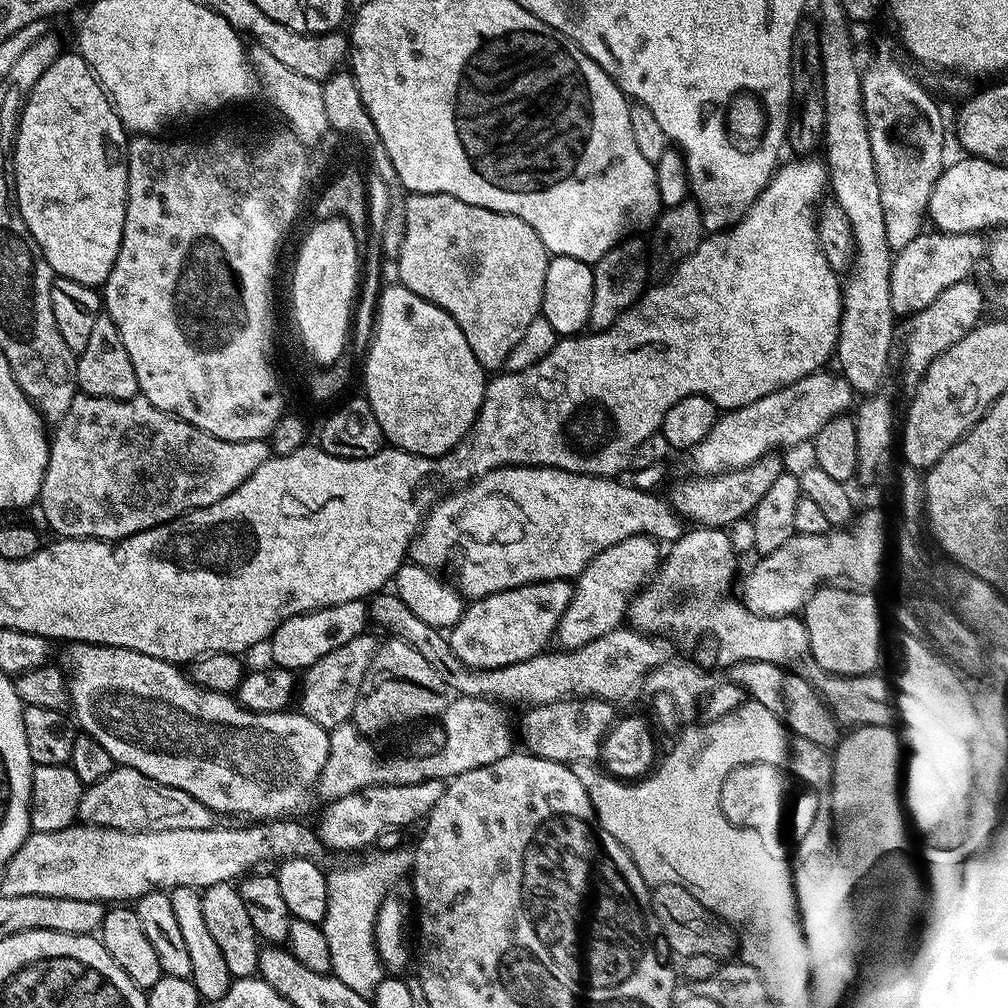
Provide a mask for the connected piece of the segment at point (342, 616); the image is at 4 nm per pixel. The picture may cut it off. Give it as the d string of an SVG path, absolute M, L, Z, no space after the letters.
M343 600L313 612L299 612L290 618L282 618L282 622L278 622L274 630L270 630L266 641L267 659L274 664L314 665L361 627L360 606L356 600Z

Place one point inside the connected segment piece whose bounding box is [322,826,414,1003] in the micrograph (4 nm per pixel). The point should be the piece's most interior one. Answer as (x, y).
(352, 886)

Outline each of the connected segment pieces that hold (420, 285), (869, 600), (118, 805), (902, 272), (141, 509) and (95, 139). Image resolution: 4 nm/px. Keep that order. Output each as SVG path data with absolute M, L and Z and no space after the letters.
M409 191L408 201L408 225L406 226L406 244L402 250L401 280L403 291L409 292L413 300L426 302L428 308L433 308L441 316L449 316L452 323L458 326L462 334L466 334L466 342L470 342L470 350L474 350L474 358L485 370L500 370L504 368L506 357L510 350L517 344L518 338L522 338L526 326L534 322L536 316L541 315L542 286L546 282L546 266L550 255L547 246L538 238L538 230L530 226L522 217L509 212L503 212L490 206L482 206L478 202L466 202L466 198L458 198L449 192L414 192Z
M817 586L804 597L804 648L824 672L859 674L876 662L876 643L882 631L879 599L851 586Z
M121 767L114 778L106 778L106 782L95 785L89 791L86 816L97 825L111 825L113 828L131 829L138 832L166 830L241 830L257 829L261 817L248 812L216 808L198 798L198 794L190 794L190 790L178 790L174 786L162 786L154 782L154 778L146 778L133 768Z
M918 231L914 238L891 249L886 274L886 298L888 311L893 317L901 316L906 310L914 310L914 306L922 306L922 302L933 297L942 286L946 286L946 282L957 279L964 268L963 246L955 244L948 236L928 231Z
M87 390L77 392L76 396L66 406L68 412L64 416L64 421L59 421L58 435L56 438L56 453L54 462L50 470L50 478L46 486L46 494L42 505L43 511L48 511L48 520L61 533L61 537L69 540L129 540L132 536L137 536L143 532L154 530L171 520L177 520L180 516L185 516L187 512L196 512L200 508L209 508L250 486L266 466L270 466L278 455L278 444L275 439L266 440L235 440L214 434L202 426L187 420L185 416L179 416L176 412L169 411L158 402L154 402L147 396L114 397L98 395Z
M61 54L56 60L57 69L42 82L38 94L30 102L24 118L24 135L20 137L18 145L18 191L24 205L26 222L30 222L30 230L34 230L34 238L38 238L38 246L42 246L42 254L50 262L52 271L62 280L69 280L78 286L86 286L86 290L94 290L103 293L111 289L114 282L114 274L118 274L118 266L122 264L122 254L126 250L126 230L130 226L130 198L132 197L132 170L130 167L130 148L126 140L120 135L124 132L126 121L120 107L116 105L116 99L112 91L101 76L79 54Z

